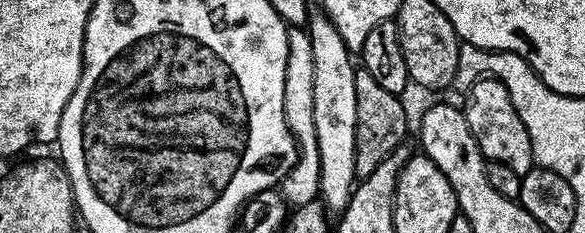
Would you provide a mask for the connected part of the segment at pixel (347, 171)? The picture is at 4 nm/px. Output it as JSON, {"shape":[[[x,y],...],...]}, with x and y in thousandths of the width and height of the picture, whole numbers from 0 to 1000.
{"shape":[[[530,73],[525,142],[535,232],[537,326],[537,532],[544,592],[545,687],[549,691],[547,845],[557,888],[571,884],[576,910],[590,897],[603,837],[610,725],[610,399],[607,343],[612,305],[603,300],[597,215],[583,167],[585,133],[561,73]]]}

